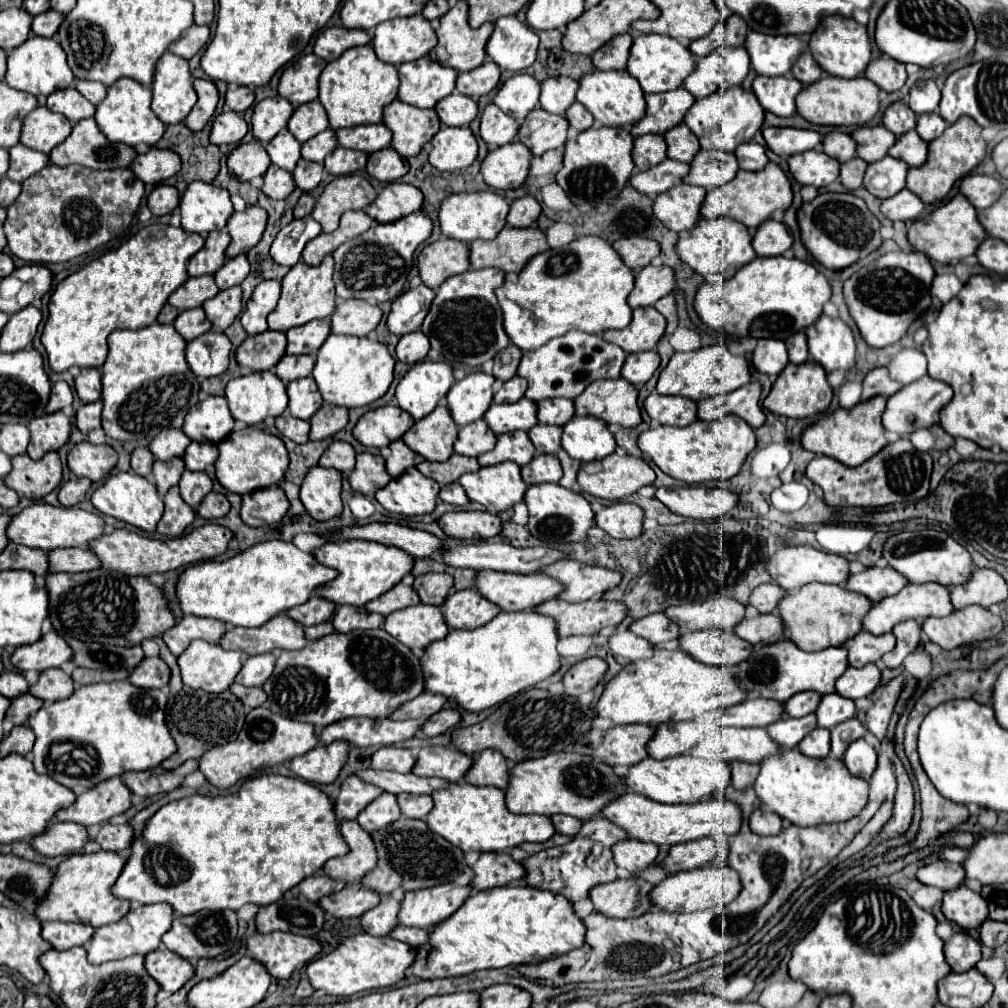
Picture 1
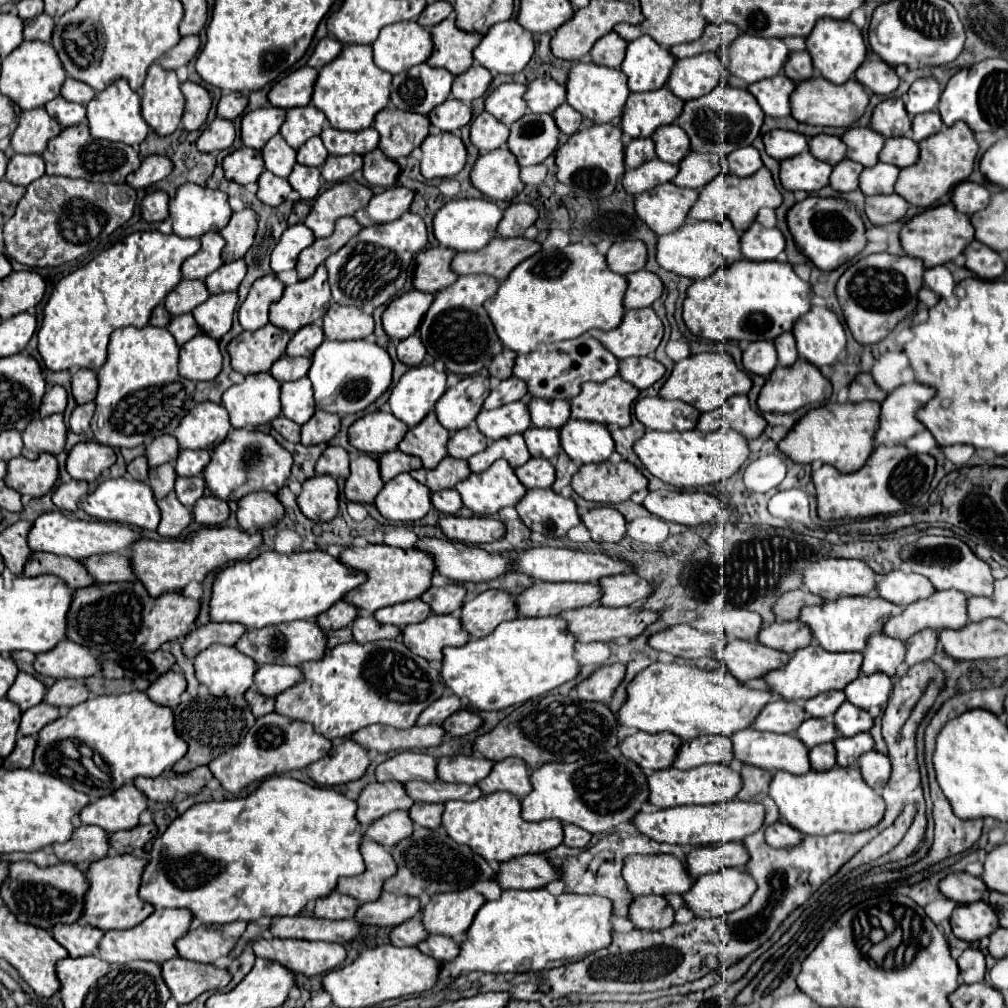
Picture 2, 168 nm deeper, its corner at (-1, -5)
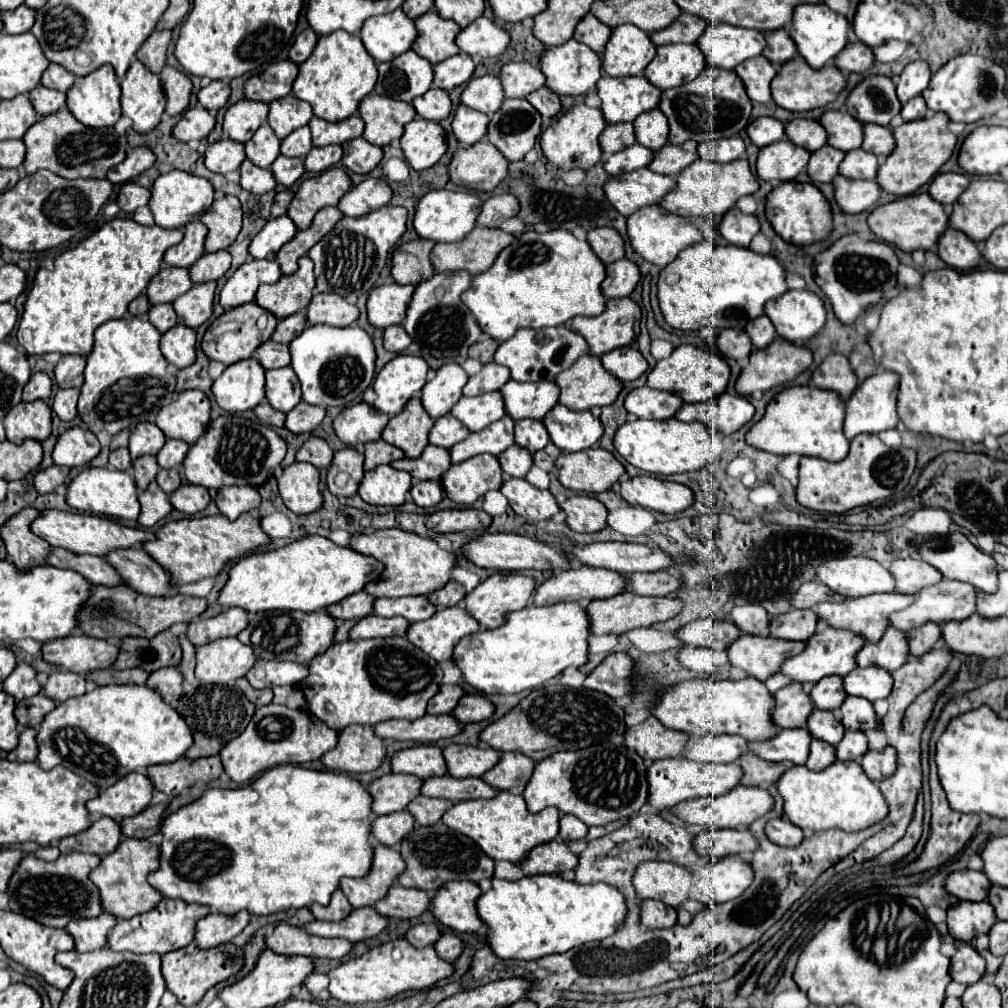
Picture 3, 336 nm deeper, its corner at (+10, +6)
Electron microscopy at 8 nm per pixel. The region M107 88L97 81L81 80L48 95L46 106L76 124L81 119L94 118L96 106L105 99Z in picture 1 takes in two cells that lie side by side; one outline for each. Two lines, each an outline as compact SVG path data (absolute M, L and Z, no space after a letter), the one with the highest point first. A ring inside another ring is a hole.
M81 80L75 82L74 85L76 86L76 91L79 91L93 106L97 106L106 97L108 87L103 83Z
M74 84L48 95L46 103L50 111L65 115L65 118L74 124L81 119L95 116L96 106L93 106L79 91L76 91Z

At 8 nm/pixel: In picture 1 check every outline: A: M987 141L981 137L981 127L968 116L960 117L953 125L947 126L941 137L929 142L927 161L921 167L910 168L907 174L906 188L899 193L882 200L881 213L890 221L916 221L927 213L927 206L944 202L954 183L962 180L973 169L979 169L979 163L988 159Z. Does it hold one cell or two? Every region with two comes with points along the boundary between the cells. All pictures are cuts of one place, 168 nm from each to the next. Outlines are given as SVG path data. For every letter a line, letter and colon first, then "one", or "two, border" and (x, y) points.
A: two, border (905, 188), (911, 190), (926, 206)

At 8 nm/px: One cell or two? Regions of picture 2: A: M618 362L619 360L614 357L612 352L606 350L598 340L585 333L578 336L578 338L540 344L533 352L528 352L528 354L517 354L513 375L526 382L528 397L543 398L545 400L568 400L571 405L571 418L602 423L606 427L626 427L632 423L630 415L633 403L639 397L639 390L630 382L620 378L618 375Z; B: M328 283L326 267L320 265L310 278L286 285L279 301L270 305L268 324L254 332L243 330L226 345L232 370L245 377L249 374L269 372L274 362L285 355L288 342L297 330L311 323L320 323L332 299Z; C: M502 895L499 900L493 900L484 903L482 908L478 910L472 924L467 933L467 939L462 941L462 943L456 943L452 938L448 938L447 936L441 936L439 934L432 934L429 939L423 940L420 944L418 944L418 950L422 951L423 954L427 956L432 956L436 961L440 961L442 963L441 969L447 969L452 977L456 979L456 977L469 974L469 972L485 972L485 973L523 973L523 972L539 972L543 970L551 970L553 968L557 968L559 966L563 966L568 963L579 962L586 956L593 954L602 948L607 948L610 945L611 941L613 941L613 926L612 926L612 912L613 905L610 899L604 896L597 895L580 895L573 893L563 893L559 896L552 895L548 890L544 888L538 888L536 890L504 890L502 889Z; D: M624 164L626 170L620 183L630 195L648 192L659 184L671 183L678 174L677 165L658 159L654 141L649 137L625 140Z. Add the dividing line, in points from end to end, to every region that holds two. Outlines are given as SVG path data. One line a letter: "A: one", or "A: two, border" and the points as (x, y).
A: two, border (617, 375), (614, 374), (603, 381), (585, 381), (580, 386), (579, 391), (569, 401)
B: two, border (268, 321), (283, 327), (292, 334)
C: two, border (459, 943), (457, 955), (449, 962), (442, 964)
D: two, border (657, 157), (653, 157), (636, 167), (626, 169)

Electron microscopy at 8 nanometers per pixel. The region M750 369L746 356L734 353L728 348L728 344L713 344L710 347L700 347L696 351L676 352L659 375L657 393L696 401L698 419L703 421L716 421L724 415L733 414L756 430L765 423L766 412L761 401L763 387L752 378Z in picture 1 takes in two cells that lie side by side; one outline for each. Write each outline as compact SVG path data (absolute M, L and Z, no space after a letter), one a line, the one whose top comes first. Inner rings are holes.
M713 344L710 347L700 347L696 351L676 352L659 375L657 393L666 396L687 397L687 399L698 402L707 397L731 393L731 391L747 385L753 380L750 369L746 356L734 353L728 348L728 344Z
M756 379L731 393L707 397L697 402L698 419L716 421L724 415L733 414L752 427L759 429L766 421L765 408L762 406L763 387Z

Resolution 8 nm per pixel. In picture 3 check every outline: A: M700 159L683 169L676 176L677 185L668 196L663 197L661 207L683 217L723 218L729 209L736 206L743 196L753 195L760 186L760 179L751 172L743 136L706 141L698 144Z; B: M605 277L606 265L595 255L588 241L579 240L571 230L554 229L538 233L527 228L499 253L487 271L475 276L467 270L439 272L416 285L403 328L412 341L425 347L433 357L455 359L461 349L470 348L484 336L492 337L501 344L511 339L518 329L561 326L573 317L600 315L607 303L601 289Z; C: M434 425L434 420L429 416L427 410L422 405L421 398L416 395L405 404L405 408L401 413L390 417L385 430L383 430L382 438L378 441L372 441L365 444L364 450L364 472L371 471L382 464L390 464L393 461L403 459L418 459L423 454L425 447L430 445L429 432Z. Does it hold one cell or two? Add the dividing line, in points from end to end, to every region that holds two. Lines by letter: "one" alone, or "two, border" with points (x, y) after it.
A: two, border (746, 157), (743, 156), (729, 162), (714, 162), (700, 158)
B: two, border (473, 276), (468, 288), (461, 295), (461, 300), (476, 320), (484, 335)
C: two, border (382, 438), (397, 446), (405, 456)

